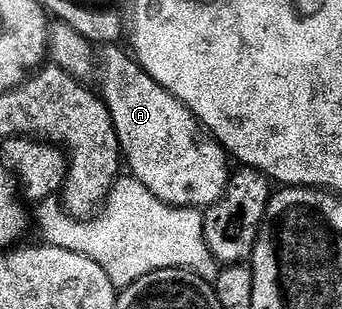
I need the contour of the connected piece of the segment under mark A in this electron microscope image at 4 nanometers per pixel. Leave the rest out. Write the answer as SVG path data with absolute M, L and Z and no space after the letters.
M118 45L103 46L101 51L102 56L98 55L96 59L97 74L100 80L102 79L100 97L110 110L125 166L130 166L129 174L144 184L157 199L173 207L210 209L221 203L232 174L227 150L206 131L198 118L173 93L164 90L161 84L145 71L137 59L127 52L126 56Z

